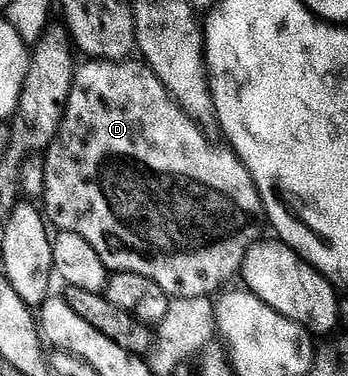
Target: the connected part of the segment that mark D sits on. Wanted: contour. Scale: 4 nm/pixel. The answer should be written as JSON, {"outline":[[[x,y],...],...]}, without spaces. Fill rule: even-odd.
{"outline":[[[87,60],[76,69],[71,95],[67,101],[67,111],[63,113],[63,123],[59,125],[57,136],[45,151],[47,159],[43,162],[43,202],[45,217],[52,227],[59,232],[73,232],[89,244],[101,256],[101,260],[111,272],[133,272],[137,276],[149,276],[171,298],[206,298],[215,296],[224,289],[223,285],[231,277],[238,275],[243,268],[245,252],[255,242],[264,237],[265,211],[263,201],[235,151],[222,145],[205,140],[205,136],[183,113],[183,109],[171,98],[171,93],[161,84],[161,80],[142,60],[125,62],[101,62]]]}

